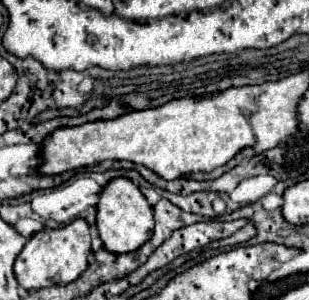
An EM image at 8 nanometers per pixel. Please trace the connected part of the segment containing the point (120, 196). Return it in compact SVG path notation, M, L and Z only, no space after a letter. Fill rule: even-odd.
M117 176L101 190L101 198L97 204L97 230L103 246L109 252L125 254L137 250L151 238L153 224L153 208L147 204L147 198L129 178Z

